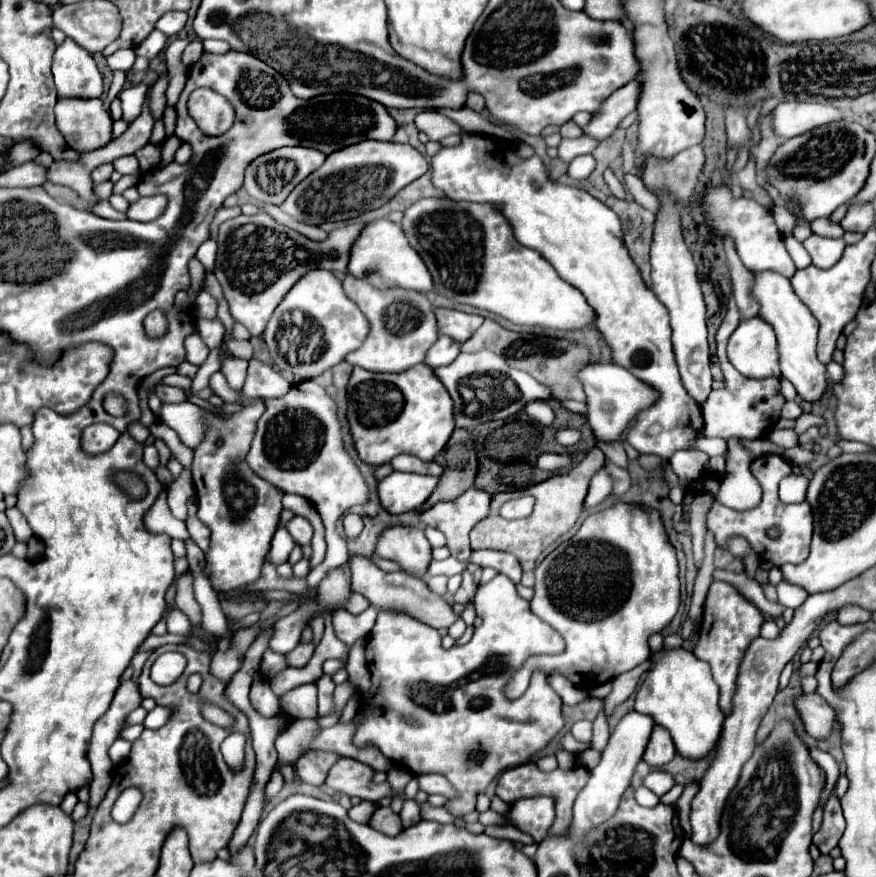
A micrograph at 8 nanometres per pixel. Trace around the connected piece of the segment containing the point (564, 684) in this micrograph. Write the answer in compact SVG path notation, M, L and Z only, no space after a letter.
M554 670L550 676L548 676L548 682L550 682L550 686L560 694L560 698L566 702L566 704L578 704L578 702L582 702L586 696L588 696L588 692L586 690L582 690L582 688L576 688L570 680L566 680L558 670Z

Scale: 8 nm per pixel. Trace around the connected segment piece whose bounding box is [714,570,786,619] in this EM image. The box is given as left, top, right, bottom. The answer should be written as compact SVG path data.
M716 570L714 580L730 582L747 600L755 604L763 613L769 614L772 619L783 616L786 607L778 602L769 601L761 585L755 579L749 579L746 574L732 574L732 572Z

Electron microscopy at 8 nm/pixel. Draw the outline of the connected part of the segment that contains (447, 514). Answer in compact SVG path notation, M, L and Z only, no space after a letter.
M470 488L452 502L440 502L420 514L420 522L438 528L448 538L448 548L454 558L468 562L472 554L468 532L490 514L490 496L482 490Z

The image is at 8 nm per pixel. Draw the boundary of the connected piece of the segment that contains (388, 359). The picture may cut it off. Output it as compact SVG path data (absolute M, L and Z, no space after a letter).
M350 274L344 280L344 290L370 322L370 334L366 342L346 356L352 366L360 366L370 372L404 372L410 366L420 364L428 348L438 340L434 310L424 294L402 288L374 290L364 280L358 280Z

